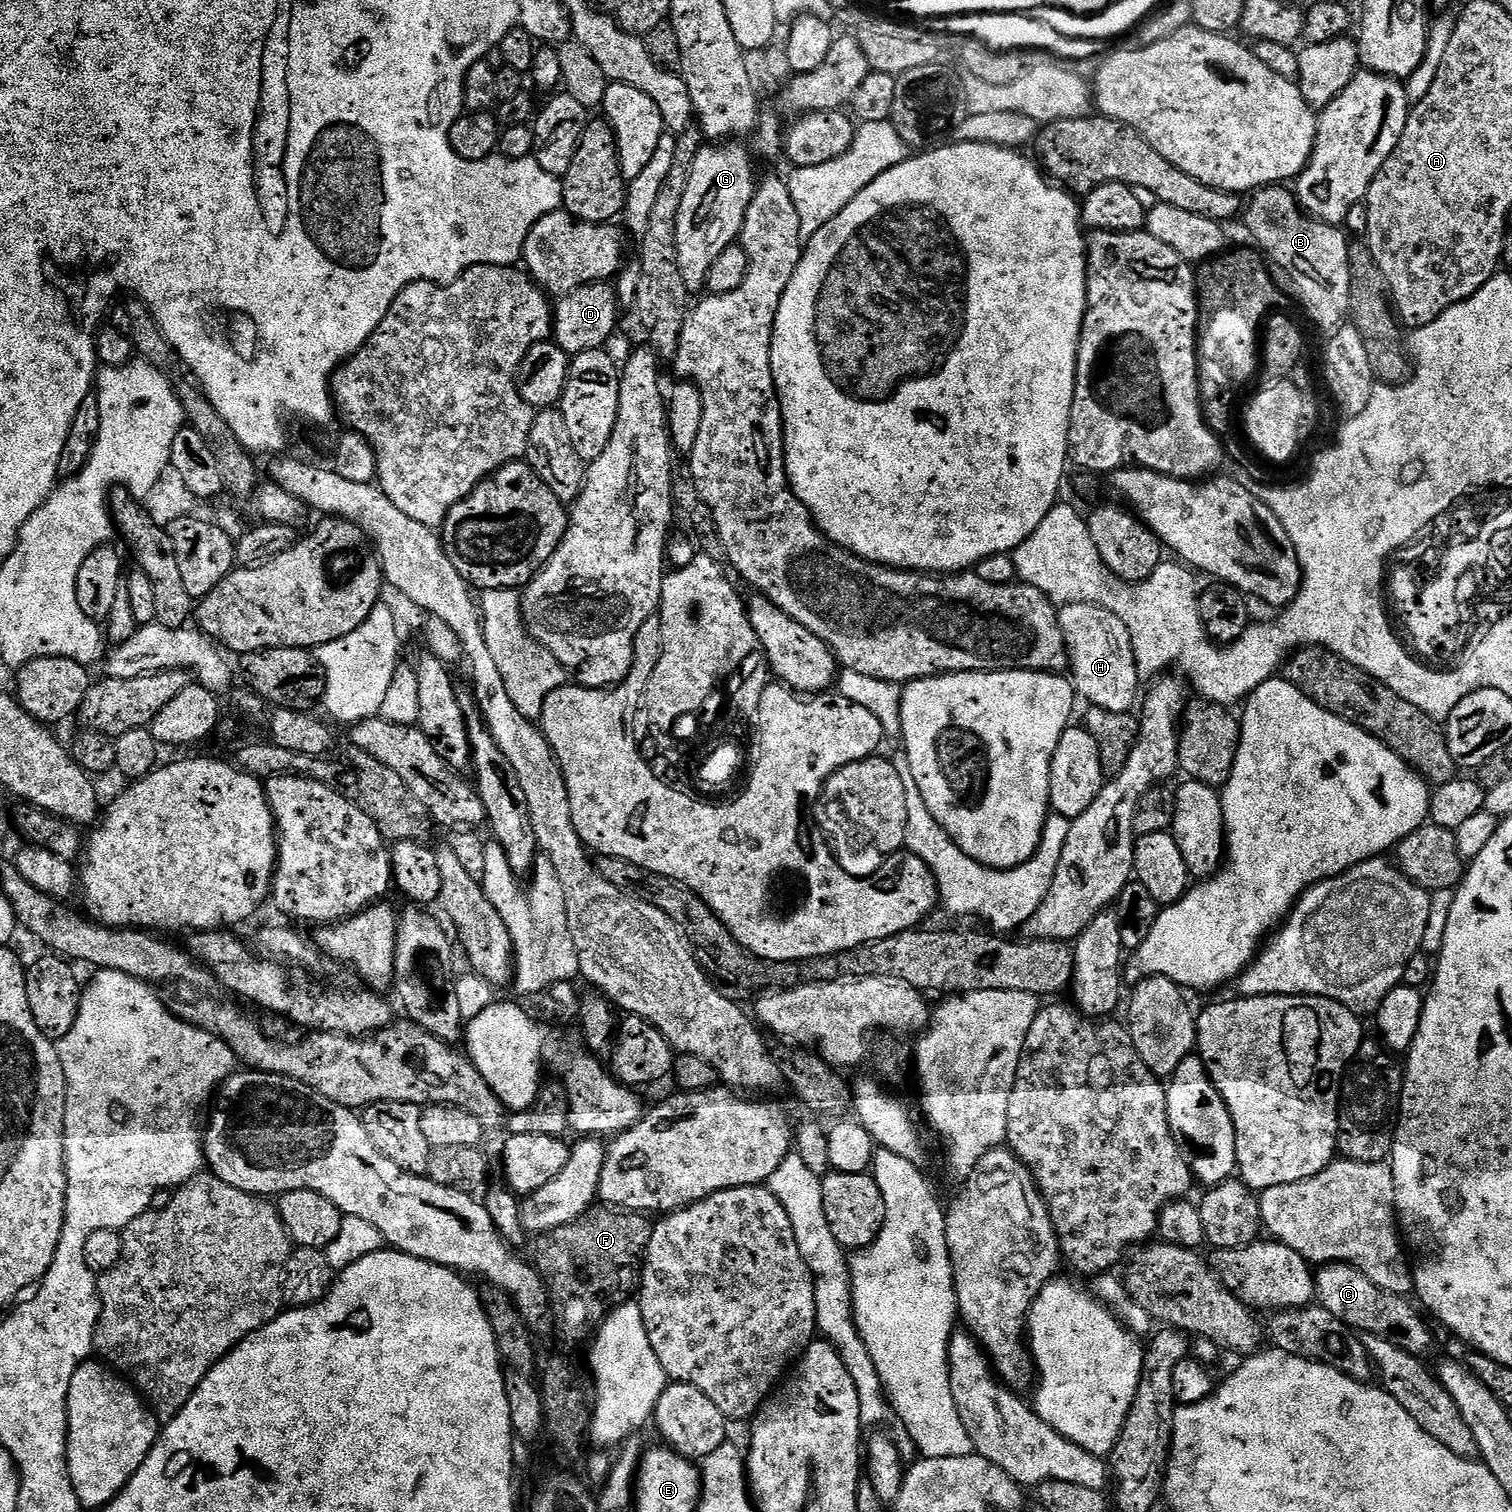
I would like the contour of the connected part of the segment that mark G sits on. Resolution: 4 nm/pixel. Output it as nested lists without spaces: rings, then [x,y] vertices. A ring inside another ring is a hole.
[[[720,142],[701,148],[682,194],[676,223],[676,253],[682,282],[692,294],[704,288],[714,258],[739,241],[746,210],[756,193],[758,180],[752,177],[752,156],[740,144],[743,143]]]

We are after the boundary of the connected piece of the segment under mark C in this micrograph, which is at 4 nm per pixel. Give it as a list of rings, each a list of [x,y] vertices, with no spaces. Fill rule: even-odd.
[[[1349,1264],[1323,1265],[1317,1271],[1315,1277],[1319,1305],[1329,1310],[1340,1321],[1346,1322],[1357,1333],[1386,1338],[1386,1342],[1394,1342],[1394,1346],[1398,1346],[1402,1350],[1421,1358],[1427,1357],[1426,1354],[1431,1350],[1432,1344],[1434,1348],[1433,1329],[1431,1327],[1428,1329],[1429,1321],[1427,1319],[1424,1321],[1420,1317],[1421,1309],[1411,1299],[1395,1296],[1378,1286],[1374,1286],[1374,1282],[1370,1282],[1370,1278],[1366,1274],[1362,1274],[1362,1270],[1358,1270]]]

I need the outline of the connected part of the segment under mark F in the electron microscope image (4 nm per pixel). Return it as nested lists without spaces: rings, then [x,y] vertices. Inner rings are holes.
[[[600,1206],[582,1214],[576,1221],[535,1237],[534,1265],[547,1288],[551,1311],[556,1311],[560,1340],[568,1348],[576,1348],[595,1333],[607,1316],[637,1295],[644,1252],[652,1237],[653,1221],[647,1215]]]

